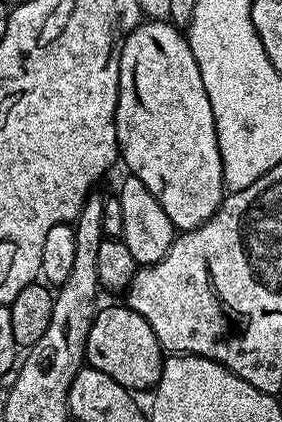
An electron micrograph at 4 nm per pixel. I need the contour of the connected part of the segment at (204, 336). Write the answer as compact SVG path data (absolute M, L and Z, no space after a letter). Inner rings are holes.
M193 244L193 248L188 248L187 252L168 252L158 264L142 267L127 289L127 304L149 323L149 332L166 353L208 356L221 362L233 356L239 344L237 340L233 341L229 333L230 317L212 286L212 270L208 266L210 252L213 252L213 248L209 248L209 244Z

